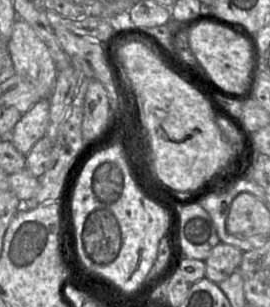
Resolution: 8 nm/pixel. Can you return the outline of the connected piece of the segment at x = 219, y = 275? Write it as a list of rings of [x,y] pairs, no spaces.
[[[220,242],[205,260],[205,277],[216,284],[226,280],[239,268],[242,255],[243,252],[235,246]]]

